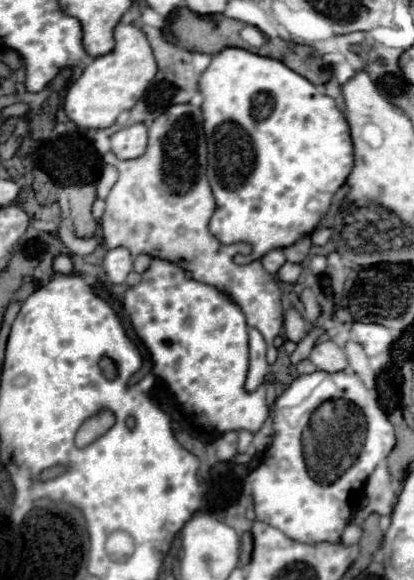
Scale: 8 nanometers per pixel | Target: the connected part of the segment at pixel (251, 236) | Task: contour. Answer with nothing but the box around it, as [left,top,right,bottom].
[199,47,355,265]

